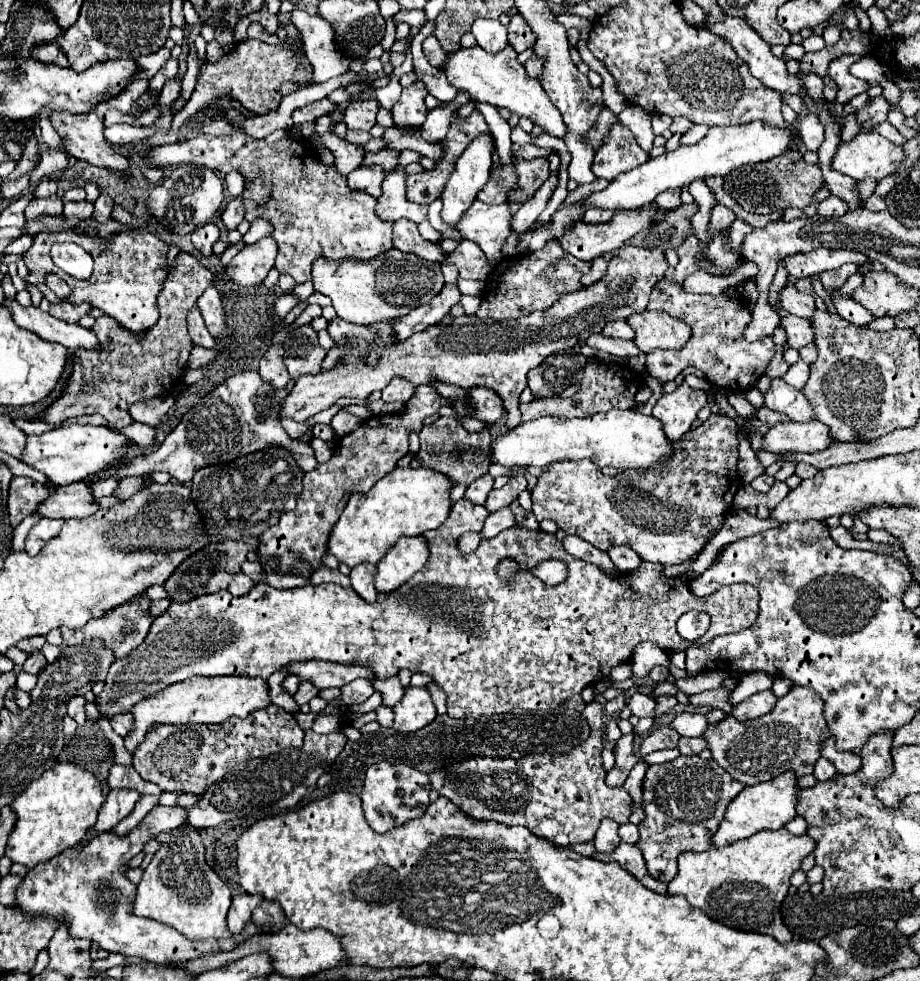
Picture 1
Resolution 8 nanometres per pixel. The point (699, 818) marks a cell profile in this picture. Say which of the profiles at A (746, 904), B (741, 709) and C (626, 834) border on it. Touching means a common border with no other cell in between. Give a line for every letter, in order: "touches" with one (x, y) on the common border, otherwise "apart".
A: touches (680, 855)
B: apart
C: touches (638, 834)

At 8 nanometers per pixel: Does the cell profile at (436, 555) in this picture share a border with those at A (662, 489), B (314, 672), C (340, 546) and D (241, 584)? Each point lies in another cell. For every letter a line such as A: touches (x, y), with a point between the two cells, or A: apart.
A: touches (653, 563)
B: touches (336, 662)
C: touches (442, 523)
D: touches (239, 595)

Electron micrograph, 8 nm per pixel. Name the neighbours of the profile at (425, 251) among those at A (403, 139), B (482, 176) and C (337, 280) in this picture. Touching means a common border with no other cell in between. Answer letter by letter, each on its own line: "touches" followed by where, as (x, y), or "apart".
A: apart
B: apart
C: touches (416, 254)

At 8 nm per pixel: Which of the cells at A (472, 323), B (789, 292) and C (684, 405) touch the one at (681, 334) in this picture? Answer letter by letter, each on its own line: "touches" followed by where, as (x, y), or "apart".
A: touches (636, 313)
B: apart
C: apart

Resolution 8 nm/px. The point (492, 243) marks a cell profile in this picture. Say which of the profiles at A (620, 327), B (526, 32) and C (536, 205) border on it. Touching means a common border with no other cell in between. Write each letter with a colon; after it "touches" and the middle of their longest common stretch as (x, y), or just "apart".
A: apart
B: apart
C: touches (511, 224)

